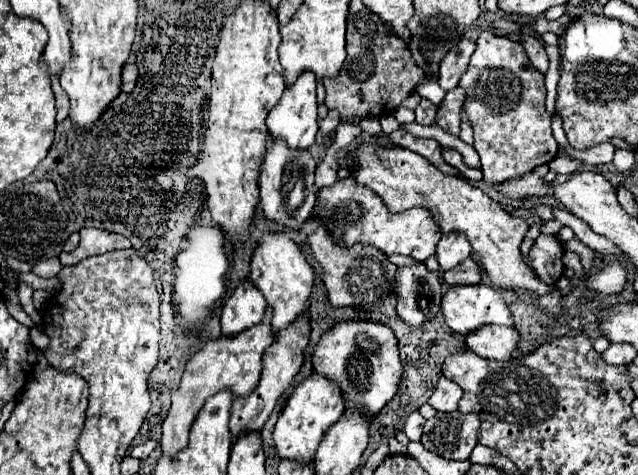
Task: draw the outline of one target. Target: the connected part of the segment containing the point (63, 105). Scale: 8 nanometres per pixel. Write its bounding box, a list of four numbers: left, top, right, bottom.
[51,80,70,123]

